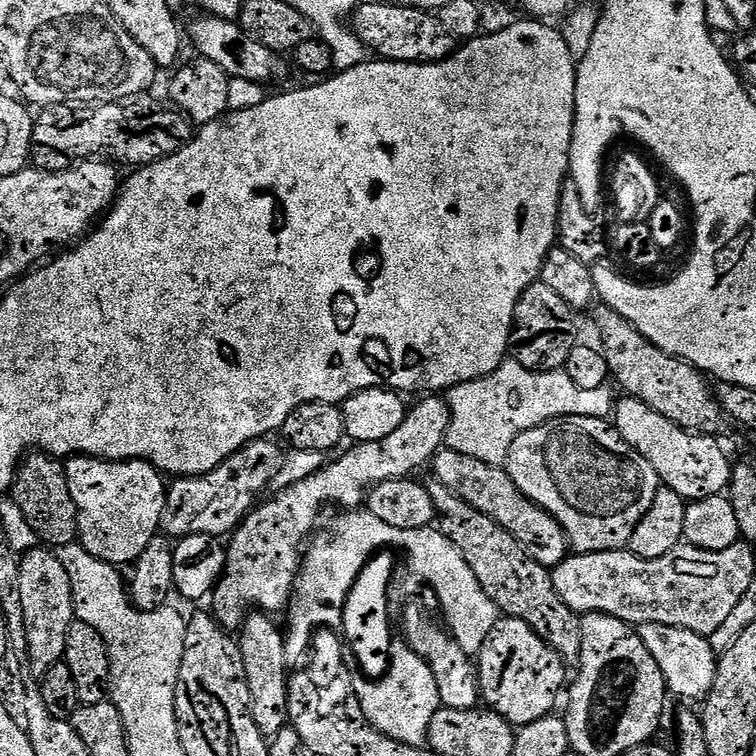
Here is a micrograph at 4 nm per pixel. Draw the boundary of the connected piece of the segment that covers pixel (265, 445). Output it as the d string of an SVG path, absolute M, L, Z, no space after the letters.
M272 438L255 440L242 450L230 454L230 458L206 474L173 479L166 488L161 529L172 538L194 534L224 538L235 532L244 517L265 495L264 487L273 483L280 465L284 463L285 449L280 449L274 441Z

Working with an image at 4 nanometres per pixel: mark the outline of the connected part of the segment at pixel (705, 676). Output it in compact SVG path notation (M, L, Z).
M646 623L639 625L638 635L646 645L646 650L653 655L662 670L668 691L673 697L681 696L684 702L696 700L702 702L710 694L719 664L718 654L713 650L711 641L696 631L686 630L662 623Z

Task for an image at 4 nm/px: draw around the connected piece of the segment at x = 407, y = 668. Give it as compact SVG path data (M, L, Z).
M404 640L391 641L390 667L376 680L354 678L355 693L367 721L384 736L401 744L425 747L430 722L442 706L432 670Z

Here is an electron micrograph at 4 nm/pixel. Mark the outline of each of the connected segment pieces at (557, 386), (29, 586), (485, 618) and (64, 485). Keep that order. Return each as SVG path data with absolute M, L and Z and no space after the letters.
M505 362L492 375L472 380L469 384L458 384L447 393L447 402L452 407L452 421L445 445L451 451L478 458L487 464L505 465L509 448L519 432L545 424L555 416L611 417L614 395L610 389L605 386L596 390L582 390L564 370L533 372L515 362Z
M44 546L29 549L20 556L18 590L22 590L22 614L26 622L28 664L39 678L50 666L61 663L66 650L66 634L75 617L72 605L71 582L66 568L55 551Z
M344 510L332 520L332 525L325 532L317 531L311 537L306 551L300 561L300 571L296 573L296 583L290 597L290 605L286 610L288 616L288 628L286 626L287 659L294 662L300 655L302 657L309 651L313 633L317 629L339 629L343 622L344 603L347 601L356 579L362 574L362 570L376 555L376 548L383 544L395 543L403 548L416 567L419 576L426 580L440 598L440 606L444 614L443 619L447 629L455 637L462 650L471 656L479 655L486 638L494 630L494 626L502 618L500 608L492 598L486 594L477 575L466 562L461 551L440 530L434 526L420 527L418 530L399 530L399 528L387 525L382 518L377 518L367 510Z
M32 454L21 463L16 480L12 484L10 499L16 503L14 506L16 512L25 515L27 522L33 528L34 534L40 542L48 546L59 546L71 544L77 539L76 531L76 507L74 498L70 498L70 486L64 477L64 464L59 459L53 458L47 454Z

